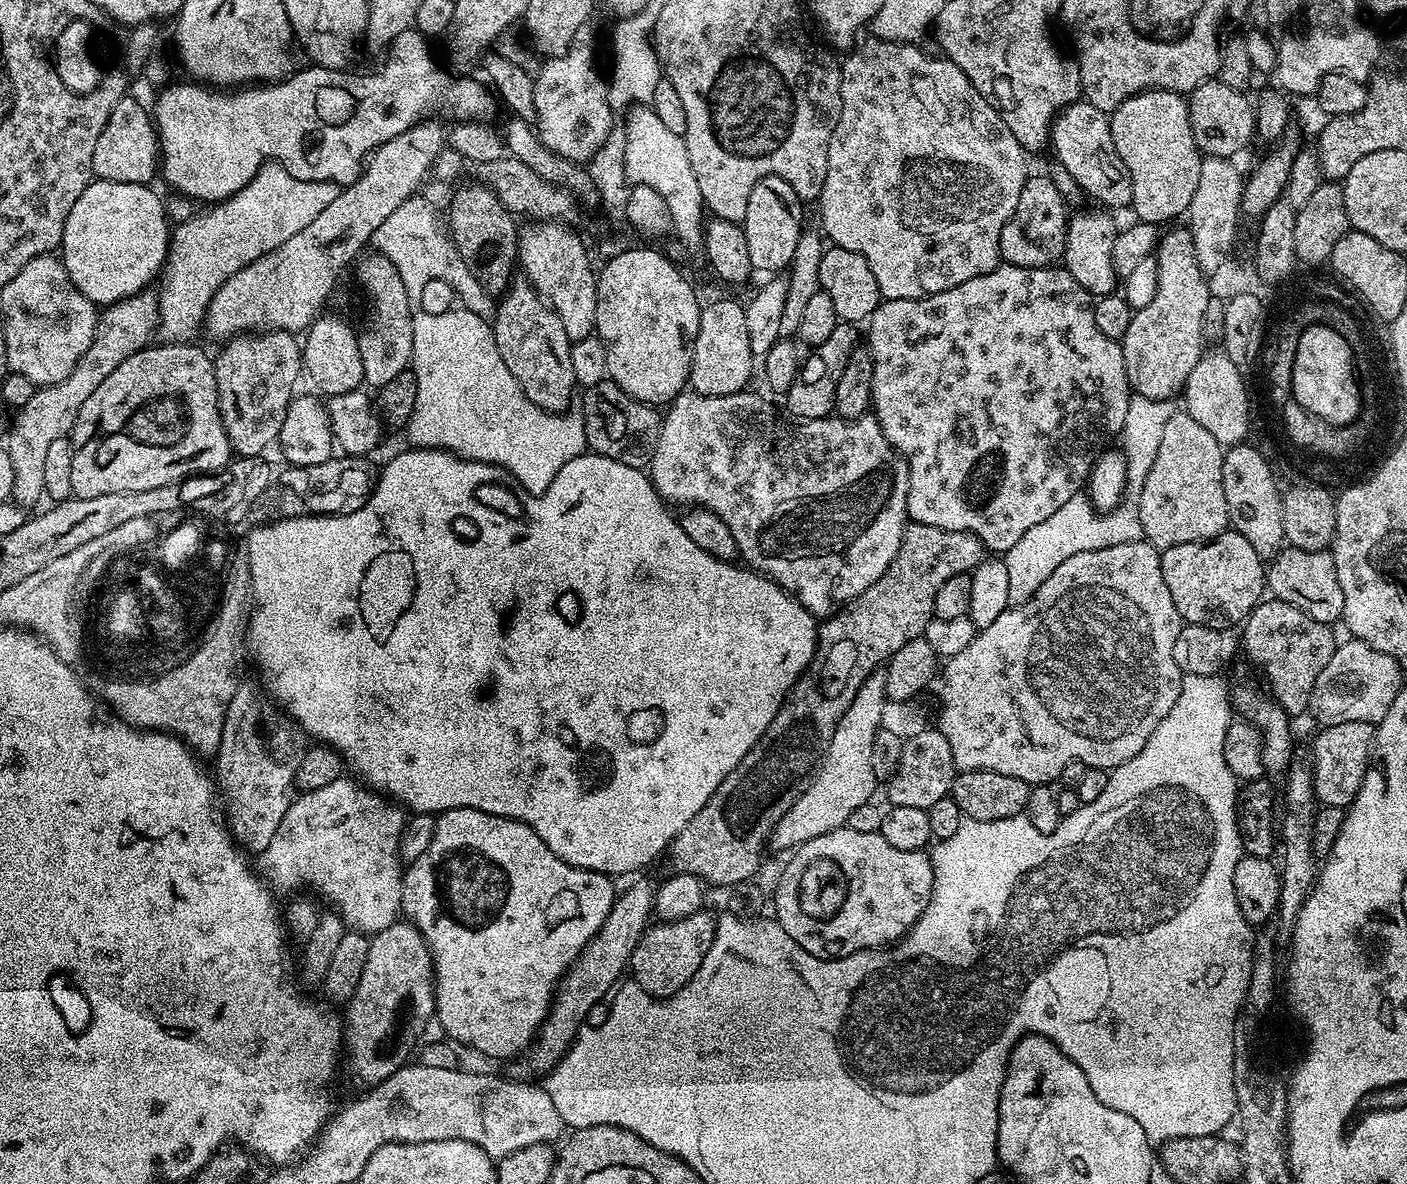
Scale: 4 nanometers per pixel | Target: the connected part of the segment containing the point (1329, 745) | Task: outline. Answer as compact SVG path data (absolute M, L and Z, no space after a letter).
M1342 722L1329 724L1319 729L1312 744L1312 781L1316 799L1329 808L1347 809L1354 802L1362 786L1362 778L1370 766L1374 752L1374 728L1366 722Z

